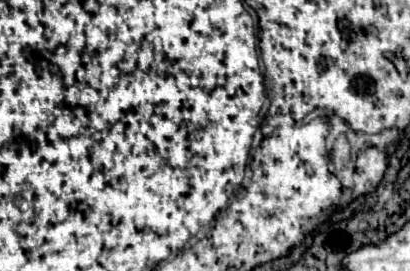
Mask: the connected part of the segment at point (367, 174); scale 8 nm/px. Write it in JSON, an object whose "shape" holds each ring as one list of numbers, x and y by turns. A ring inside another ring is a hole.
{"shape":[[367,147,363,149,356,161,355,193,353,197,365,195,369,191,375,191,375,187,379,185,383,173,387,167,387,153]]}

